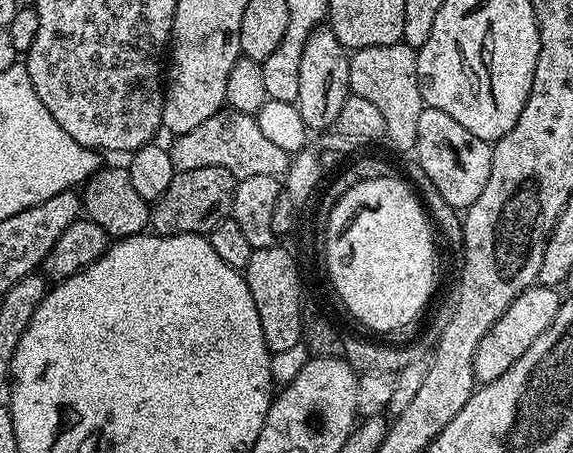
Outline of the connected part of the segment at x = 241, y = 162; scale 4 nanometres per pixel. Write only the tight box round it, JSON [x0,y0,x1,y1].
[171,108,290,180]

